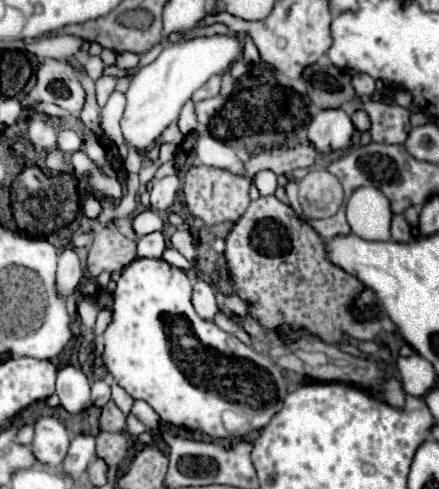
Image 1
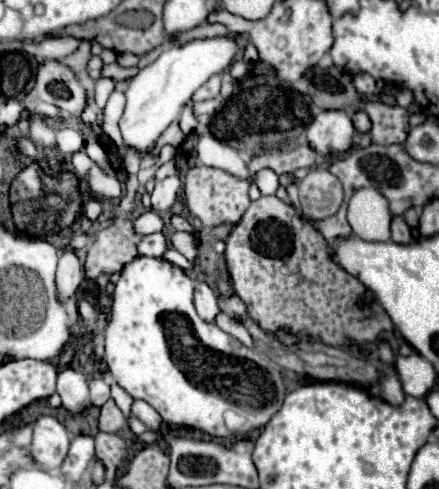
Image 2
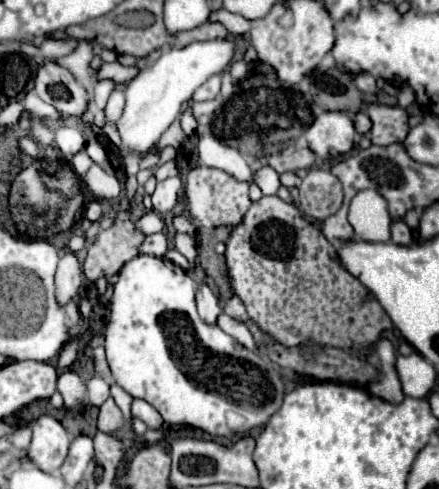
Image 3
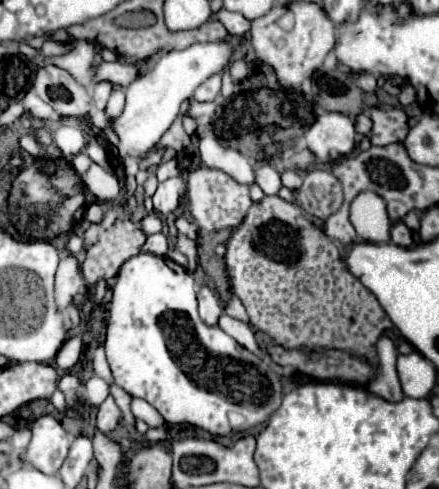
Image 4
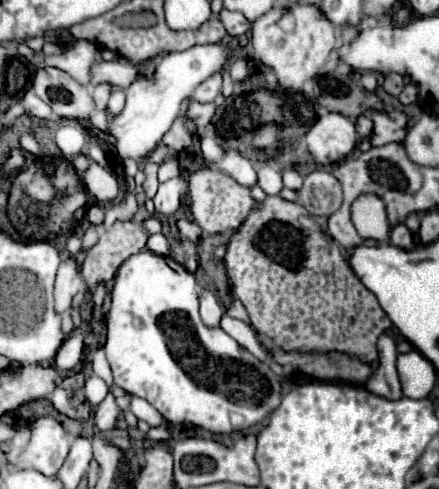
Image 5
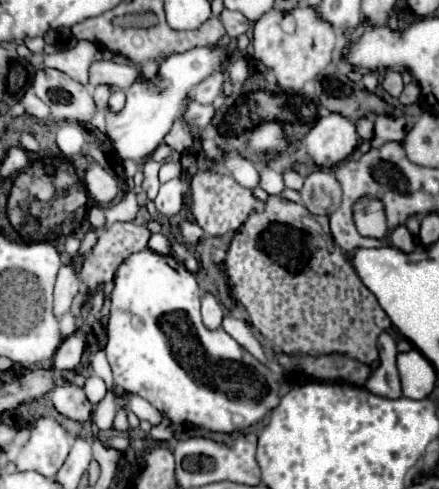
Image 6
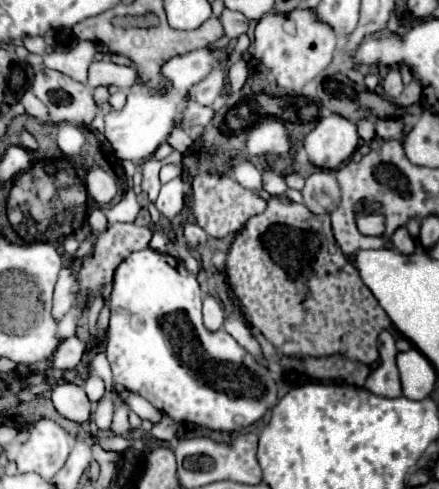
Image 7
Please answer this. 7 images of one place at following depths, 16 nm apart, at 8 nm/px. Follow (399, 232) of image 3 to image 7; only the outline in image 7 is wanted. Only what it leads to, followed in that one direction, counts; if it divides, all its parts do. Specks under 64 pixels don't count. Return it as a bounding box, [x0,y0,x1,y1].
[390,226,416,252]

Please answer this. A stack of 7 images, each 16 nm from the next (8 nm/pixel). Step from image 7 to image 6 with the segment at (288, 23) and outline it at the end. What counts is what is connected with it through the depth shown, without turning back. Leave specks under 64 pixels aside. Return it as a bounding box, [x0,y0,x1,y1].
[252,6,336,90]

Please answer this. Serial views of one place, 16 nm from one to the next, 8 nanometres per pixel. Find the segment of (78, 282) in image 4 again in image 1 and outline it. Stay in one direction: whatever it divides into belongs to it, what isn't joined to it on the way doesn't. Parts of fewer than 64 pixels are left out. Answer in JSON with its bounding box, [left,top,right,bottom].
[56,246,84,296]

